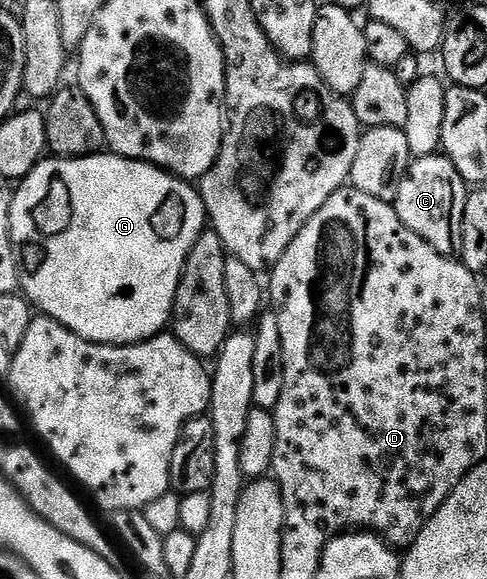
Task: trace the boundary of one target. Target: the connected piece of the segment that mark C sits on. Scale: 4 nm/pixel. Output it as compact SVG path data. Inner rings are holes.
M445 155L416 157L407 167L407 173L399 181L394 199L395 210L405 227L413 231L433 251L442 257L452 256L457 249L457 201L455 205L457 174L453 163Z

